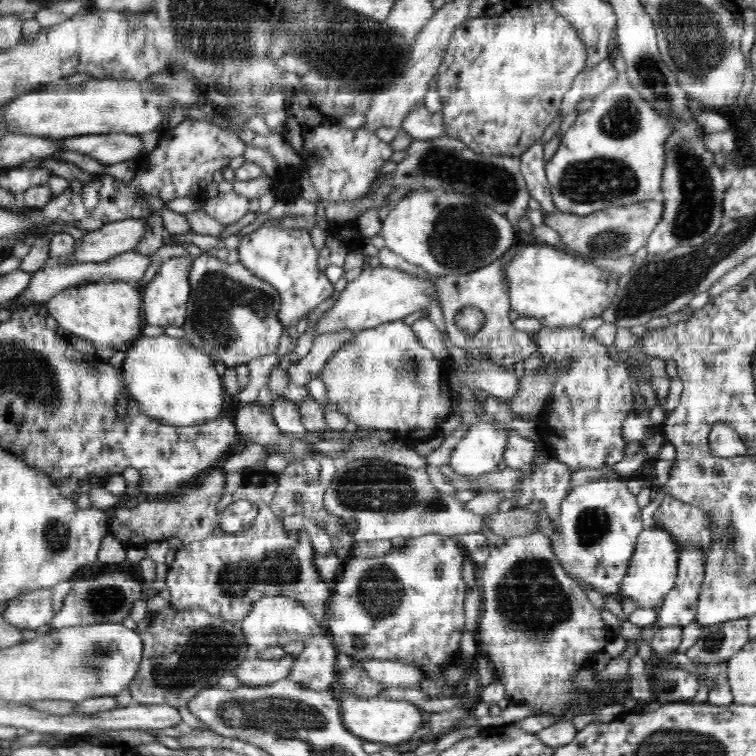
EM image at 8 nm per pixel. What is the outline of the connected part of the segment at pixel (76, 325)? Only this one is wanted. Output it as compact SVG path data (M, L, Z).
M123 279L114 282L86 282L70 286L46 302L49 316L55 318L60 330L92 342L96 348L128 350L142 333L142 289Z

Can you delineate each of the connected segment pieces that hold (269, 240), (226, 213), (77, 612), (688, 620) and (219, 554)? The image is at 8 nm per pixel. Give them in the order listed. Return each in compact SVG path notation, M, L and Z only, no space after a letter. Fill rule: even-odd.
M264 223L250 235L244 236L236 249L240 263L279 292L281 304L278 306L278 319L282 326L300 328L308 312L334 294L333 283L320 271L318 256L321 250L314 247L308 229L288 229Z
M232 190L208 199L204 209L212 218L223 225L228 225L238 222L244 214L249 212L248 201L247 196L242 196Z
M122 572L108 573L96 576L92 580L80 580L73 583L73 588L64 598L64 604L60 612L50 620L52 628L64 628L71 626L90 626L105 622L124 622L130 618L134 602L142 596L142 584L128 574Z
M679 549L676 585L673 587L673 590L664 597L663 604L660 606L660 612L658 612L655 621L647 627L641 627L640 642L651 642L654 634L656 634L660 628L664 628L664 626L685 627L696 621L698 600L701 592L701 585L705 578L706 563L707 557L704 557L704 553L700 552L700 549Z
M268 475L264 482L251 483L247 481L232 494L223 494L217 506L219 514L238 500L248 500L258 508L257 518L252 522L252 526L234 534L224 532L217 525L210 536L206 536L204 540L196 540L194 543L184 545L175 553L172 566L168 566L169 570L166 578L166 585L171 596L170 606L181 611L204 609L213 617L220 617L220 620L240 622L249 610L252 610L252 605L260 598L282 595L301 602L321 624L326 620L333 585L320 579L320 573L315 567L314 555L316 552L306 530L286 530L283 518L276 517L276 514L273 514L271 505L277 489L276 478L273 475Z

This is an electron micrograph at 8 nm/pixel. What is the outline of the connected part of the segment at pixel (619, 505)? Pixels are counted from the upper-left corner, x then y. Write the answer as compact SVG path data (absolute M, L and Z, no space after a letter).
M600 478L594 482L587 482L583 486L574 486L572 492L566 495L561 503L558 520L554 522L556 528L549 537L554 547L556 558L560 566L568 572L568 577L574 581L584 580L603 595L621 597L621 584L628 571L639 534L644 530L641 518L641 507L638 505L636 495L628 488L626 479Z

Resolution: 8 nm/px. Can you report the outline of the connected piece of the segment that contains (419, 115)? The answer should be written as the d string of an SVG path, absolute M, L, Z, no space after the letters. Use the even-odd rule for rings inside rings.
M416 104L416 109L406 115L402 122L402 129L410 136L418 140L434 140L434 138L442 138L446 136L446 128L444 128L444 117L439 113L432 114L428 112L426 107L420 108L420 104Z

